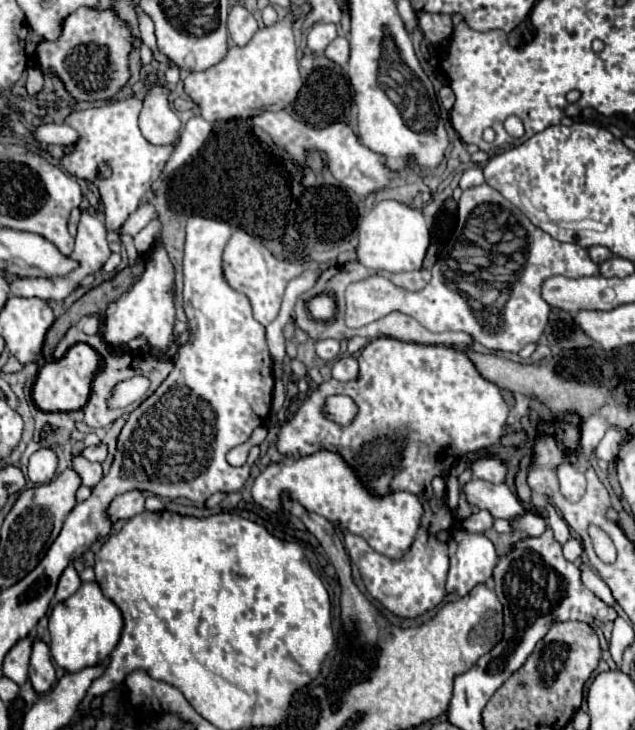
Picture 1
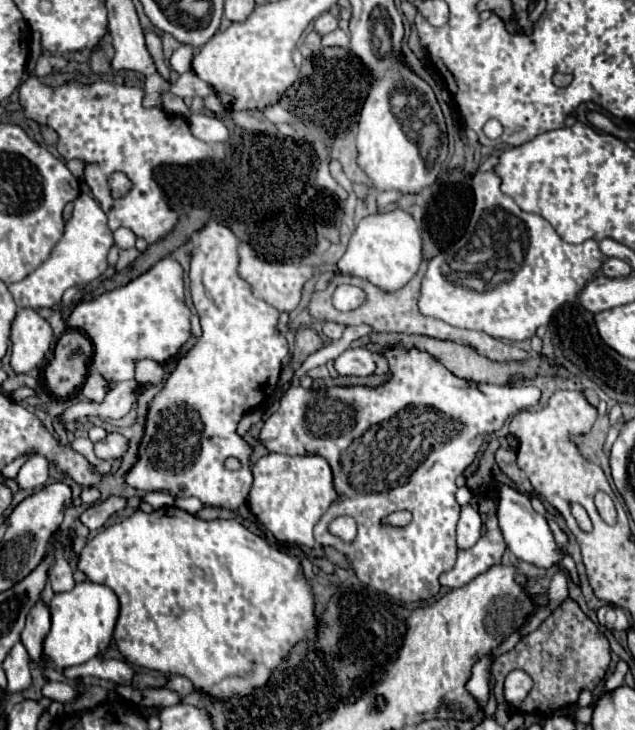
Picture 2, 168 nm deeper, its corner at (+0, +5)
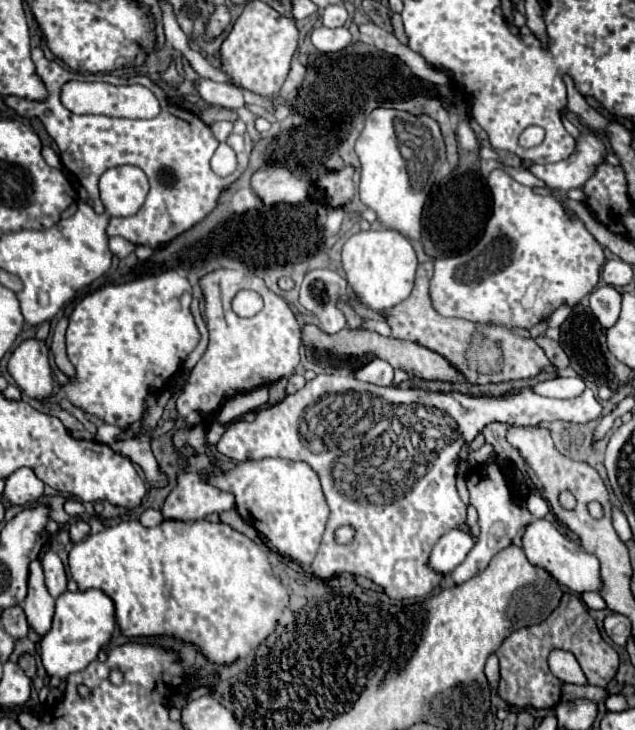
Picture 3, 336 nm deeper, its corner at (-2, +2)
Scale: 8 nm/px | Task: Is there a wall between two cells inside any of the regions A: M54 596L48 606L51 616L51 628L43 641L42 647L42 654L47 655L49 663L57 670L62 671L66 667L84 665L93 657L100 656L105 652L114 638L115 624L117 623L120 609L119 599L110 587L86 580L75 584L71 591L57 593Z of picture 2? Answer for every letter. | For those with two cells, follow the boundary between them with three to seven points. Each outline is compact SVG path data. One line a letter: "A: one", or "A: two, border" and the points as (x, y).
A: one

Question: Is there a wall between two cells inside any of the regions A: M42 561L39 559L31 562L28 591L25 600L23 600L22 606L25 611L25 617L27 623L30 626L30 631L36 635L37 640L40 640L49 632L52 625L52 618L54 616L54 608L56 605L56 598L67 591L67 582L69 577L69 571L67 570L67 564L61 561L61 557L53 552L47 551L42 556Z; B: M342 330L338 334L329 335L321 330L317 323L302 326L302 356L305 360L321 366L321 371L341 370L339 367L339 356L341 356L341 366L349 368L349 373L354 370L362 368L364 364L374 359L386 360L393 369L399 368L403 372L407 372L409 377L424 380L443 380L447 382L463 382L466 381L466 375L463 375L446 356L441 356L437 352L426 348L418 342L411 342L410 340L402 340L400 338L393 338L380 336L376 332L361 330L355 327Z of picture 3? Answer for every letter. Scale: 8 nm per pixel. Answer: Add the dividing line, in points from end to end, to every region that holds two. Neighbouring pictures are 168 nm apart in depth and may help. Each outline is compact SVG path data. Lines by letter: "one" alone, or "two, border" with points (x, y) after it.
A: two, border (40, 562), (46, 589), (55, 599)
B: one

